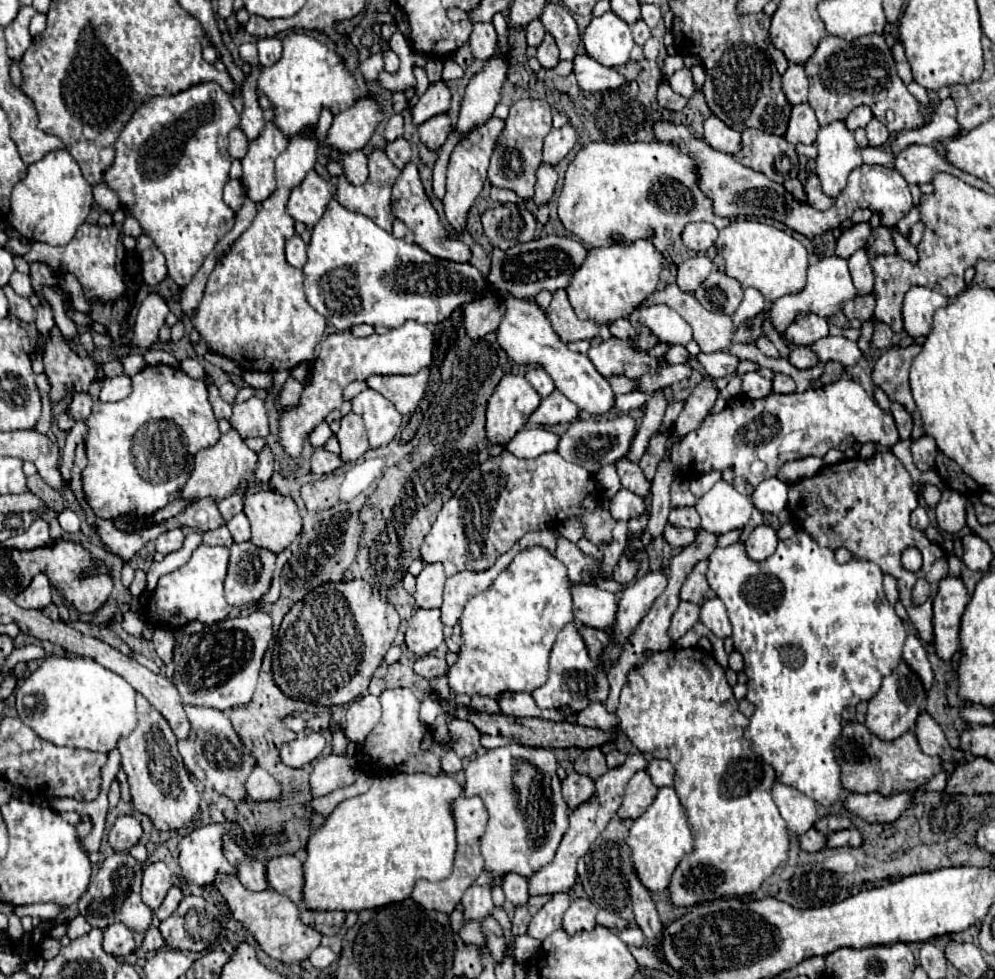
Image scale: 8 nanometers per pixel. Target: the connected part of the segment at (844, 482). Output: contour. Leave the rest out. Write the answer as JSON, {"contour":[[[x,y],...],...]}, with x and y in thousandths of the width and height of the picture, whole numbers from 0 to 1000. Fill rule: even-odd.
{"contour":[[[881,461],[873,469],[849,469],[839,475],[823,479],[817,487],[807,487],[793,495],[791,520],[799,528],[801,536],[819,549],[823,557],[839,563],[843,557],[851,559],[857,569],[881,575],[887,585],[893,585],[904,596],[904,614],[914,626],[914,634],[920,638],[924,651],[930,657],[938,655],[938,610],[944,593],[952,587],[952,565],[936,555],[930,544],[914,536],[914,526],[922,518],[922,506],[912,479],[895,461]],[[912,559],[922,559],[928,567],[924,583],[916,585],[906,577],[906,565]],[[924,589],[930,589],[936,598],[934,612],[928,618],[918,620],[916,602]]]}

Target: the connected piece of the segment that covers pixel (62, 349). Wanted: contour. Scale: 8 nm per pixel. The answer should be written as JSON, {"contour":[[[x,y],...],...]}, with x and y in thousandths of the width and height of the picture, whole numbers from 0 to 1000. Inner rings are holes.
{"contour":[[[57,332],[49,338],[49,346],[43,361],[45,383],[49,385],[49,408],[59,412],[71,399],[89,399],[95,387],[93,367],[81,367],[63,346]]]}

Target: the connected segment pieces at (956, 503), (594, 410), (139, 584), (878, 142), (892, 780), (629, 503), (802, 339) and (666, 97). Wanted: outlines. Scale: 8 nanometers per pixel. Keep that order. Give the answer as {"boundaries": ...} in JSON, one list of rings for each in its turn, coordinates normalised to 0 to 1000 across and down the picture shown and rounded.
{"boundaries":[[[[950,499],[940,520],[942,536],[952,544],[964,544],[970,540],[970,508],[962,502]]],[[[510,303],[508,314],[510,314],[510,320],[499,336],[499,348],[518,371],[544,373],[554,383],[558,395],[572,410],[576,410],[582,418],[586,418],[594,424],[608,424],[616,418],[618,401],[616,401],[612,389],[598,377],[598,373],[594,371],[594,367],[590,363],[570,356],[570,352],[556,338],[548,320],[540,314],[538,305],[522,307],[522,305]]],[[[138,581],[136,583],[136,591],[134,591],[134,596],[132,596],[130,602],[132,602],[132,606],[136,610],[140,610],[144,606],[144,602],[146,602],[146,583],[144,581]]],[[[879,120],[873,124],[869,134],[871,134],[871,144],[873,144],[875,150],[885,150],[885,148],[889,148],[893,144],[891,130],[883,122],[879,122]]],[[[851,739],[847,743],[845,753],[841,755],[839,771],[845,781],[845,800],[851,808],[857,808],[857,810],[879,808],[893,814],[895,810],[918,808],[946,788],[946,777],[942,773],[930,771],[924,765],[924,759],[918,747],[908,749],[899,757],[885,757],[865,739]]],[[[624,499],[620,502],[620,506],[614,510],[614,526],[618,530],[624,530],[624,532],[632,532],[634,528],[642,528],[644,524],[648,524],[648,510],[634,504],[632,499]]],[[[803,320],[799,328],[787,338],[787,348],[793,352],[817,352],[833,342],[831,326],[817,320]]],[[[666,79],[666,83],[662,85],[660,97],[662,97],[662,107],[668,109],[668,111],[672,111],[672,113],[680,113],[682,109],[678,109],[678,105],[684,105],[684,101],[688,101],[688,99],[684,99],[682,95],[678,95],[678,93],[672,89],[670,79]]]]}

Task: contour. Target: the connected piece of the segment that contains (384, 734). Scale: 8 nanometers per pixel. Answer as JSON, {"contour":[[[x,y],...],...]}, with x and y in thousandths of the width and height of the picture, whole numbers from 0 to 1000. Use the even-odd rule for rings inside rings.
{"contour":[[[395,702],[387,704],[383,708],[383,720],[385,730],[367,757],[363,759],[365,777],[373,777],[373,783],[379,788],[391,788],[391,790],[429,790],[429,792],[441,792],[443,790],[443,775],[449,771],[449,767],[455,763],[455,755],[449,759],[439,759],[431,747],[421,736],[421,716],[419,710],[409,702]]]}

